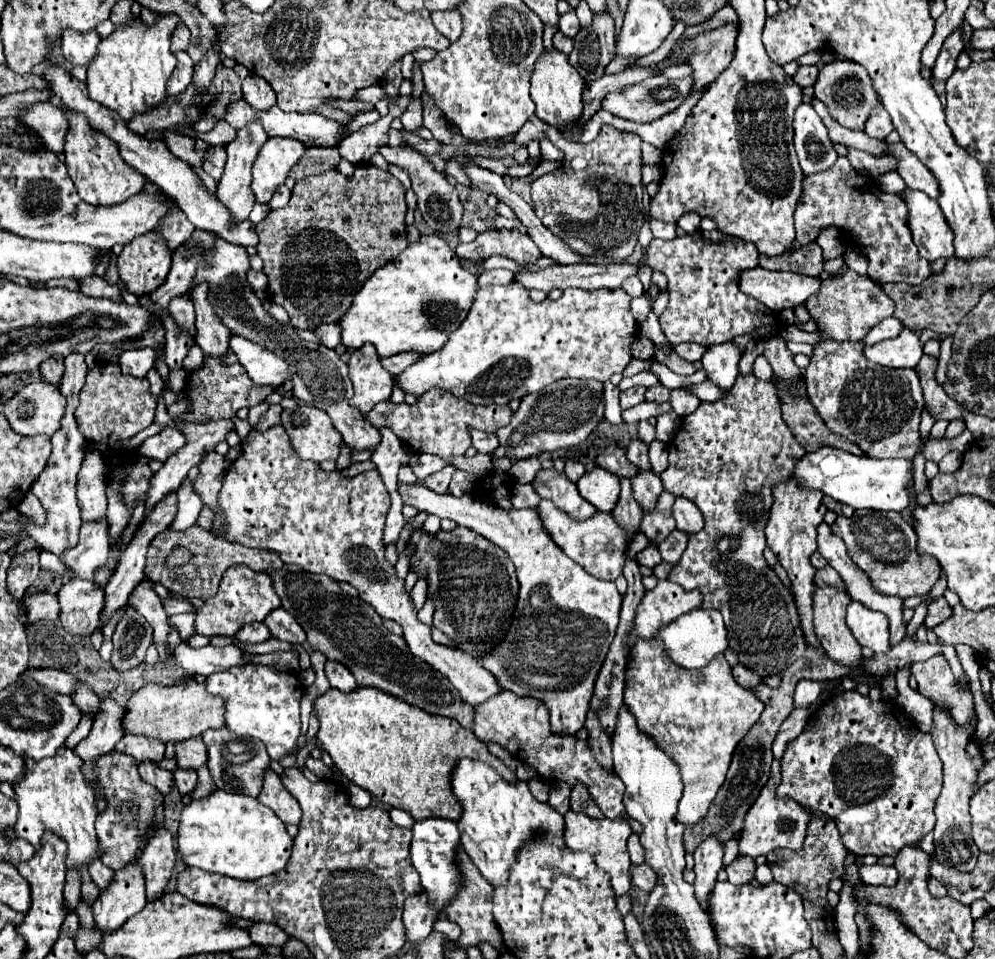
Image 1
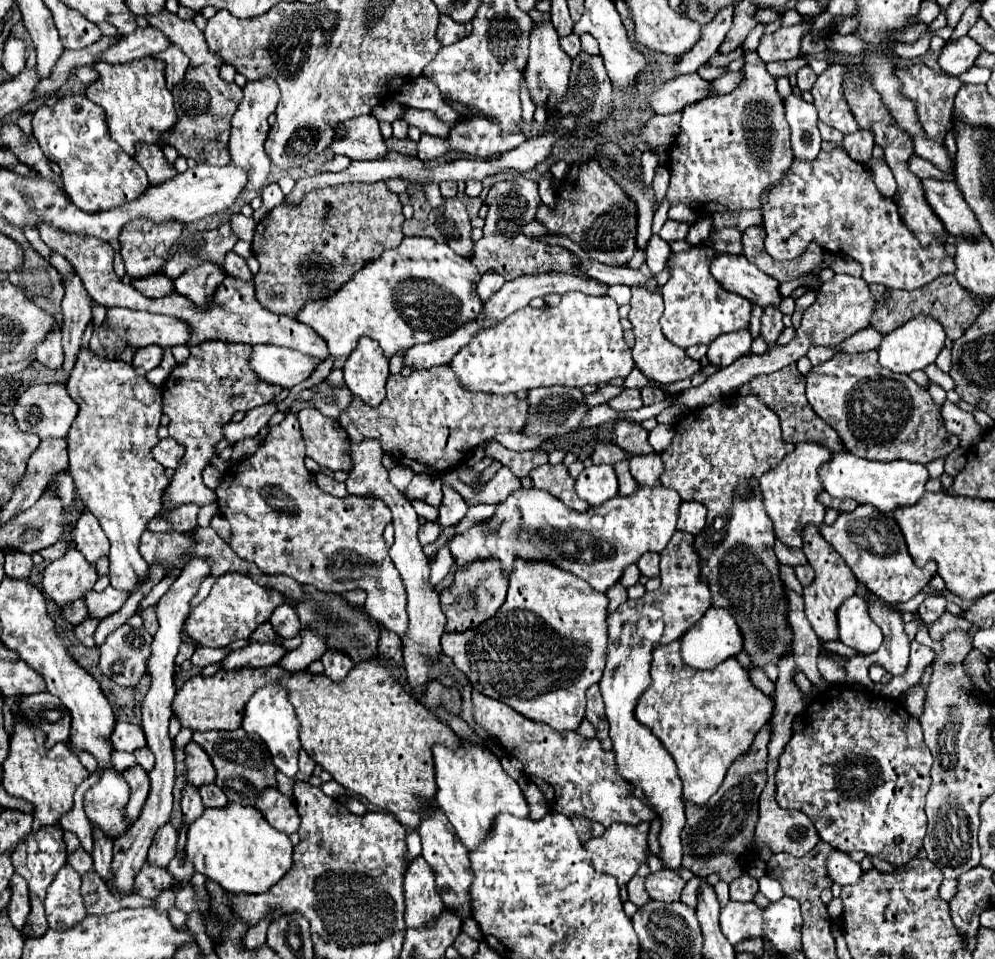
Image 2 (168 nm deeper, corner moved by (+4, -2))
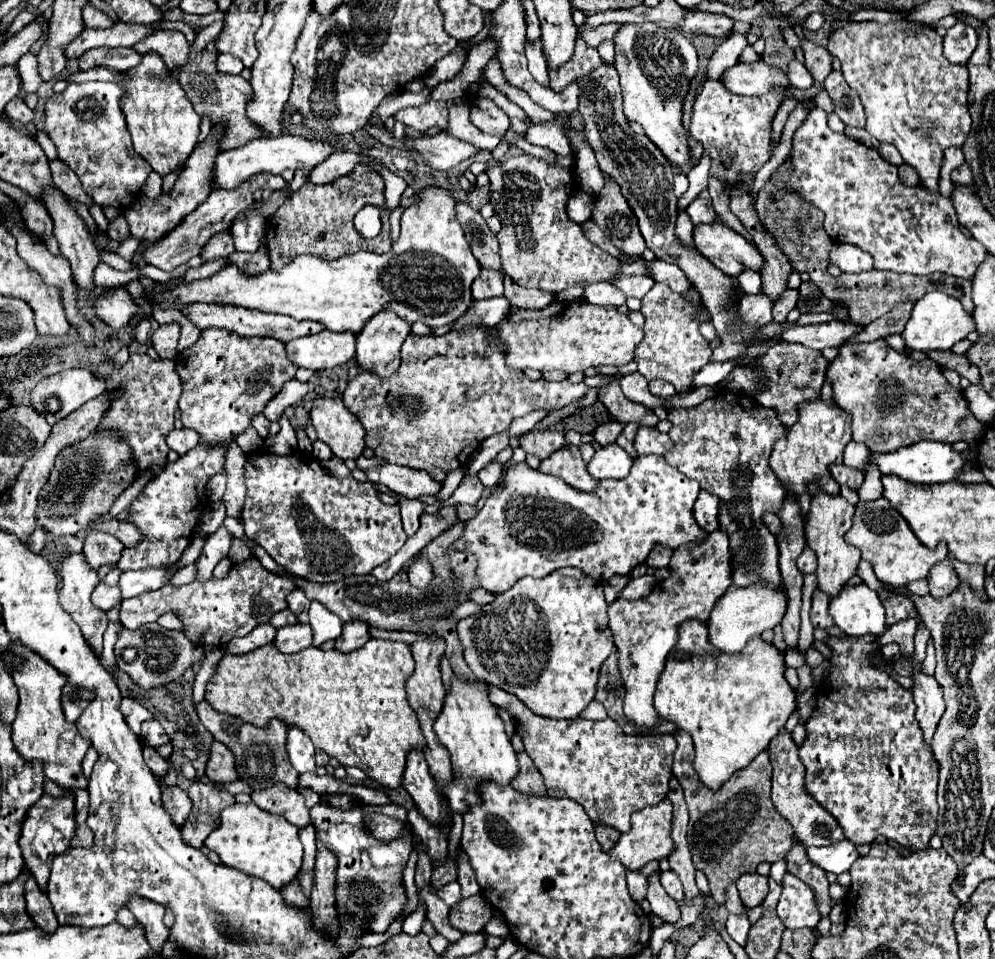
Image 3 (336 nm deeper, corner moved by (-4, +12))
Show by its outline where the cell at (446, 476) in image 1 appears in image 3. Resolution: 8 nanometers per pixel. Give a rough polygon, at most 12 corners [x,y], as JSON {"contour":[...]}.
{"contour":[[398,464],[366,470],[370,482],[406,498],[438,494],[424,470]]}

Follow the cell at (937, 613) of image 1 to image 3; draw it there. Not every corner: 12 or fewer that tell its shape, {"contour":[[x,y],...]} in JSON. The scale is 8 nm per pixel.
{"contour":[[942,560],[930,570],[930,596],[940,600],[958,588],[960,580]]}

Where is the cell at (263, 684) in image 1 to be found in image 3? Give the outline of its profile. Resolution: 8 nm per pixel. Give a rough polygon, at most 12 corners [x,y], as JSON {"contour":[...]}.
{"contour":[[294,724],[286,750],[296,772],[314,772],[314,746]]}

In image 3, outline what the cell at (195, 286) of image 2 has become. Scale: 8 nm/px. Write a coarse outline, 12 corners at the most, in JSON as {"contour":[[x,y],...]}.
{"contour":[[220,232],[206,242],[204,262],[228,258],[234,252],[230,232]]}

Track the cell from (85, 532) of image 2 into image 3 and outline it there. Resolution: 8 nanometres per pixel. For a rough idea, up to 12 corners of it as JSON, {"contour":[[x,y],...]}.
{"contour":[[94,530],[82,554],[92,568],[116,564],[124,546],[116,536]]}

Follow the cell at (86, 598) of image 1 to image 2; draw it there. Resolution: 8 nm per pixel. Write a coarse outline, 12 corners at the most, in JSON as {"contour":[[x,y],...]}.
{"contour":[[108,586],[86,592],[88,618],[106,618],[122,608],[128,594]]}

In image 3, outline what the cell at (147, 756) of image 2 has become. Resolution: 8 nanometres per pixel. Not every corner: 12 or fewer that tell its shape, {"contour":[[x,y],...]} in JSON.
{"contour":[[156,720],[142,724],[140,740],[148,746],[168,742],[164,728]]}

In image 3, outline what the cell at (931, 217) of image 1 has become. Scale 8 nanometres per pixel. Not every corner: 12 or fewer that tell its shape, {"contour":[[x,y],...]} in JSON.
{"contour":[[844,22],[828,52],[866,130],[938,192],[966,142],[968,68],[942,36]]}

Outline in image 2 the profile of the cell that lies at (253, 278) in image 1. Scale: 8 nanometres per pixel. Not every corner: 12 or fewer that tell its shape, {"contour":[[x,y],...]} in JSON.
{"contour":[[236,252],[226,254],[224,266],[228,276],[254,278],[246,260]]}

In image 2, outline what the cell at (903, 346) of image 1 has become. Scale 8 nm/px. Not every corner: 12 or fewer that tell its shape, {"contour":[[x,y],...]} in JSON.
{"contour":[[930,314],[882,338],[880,364],[900,374],[924,370],[946,332]]}

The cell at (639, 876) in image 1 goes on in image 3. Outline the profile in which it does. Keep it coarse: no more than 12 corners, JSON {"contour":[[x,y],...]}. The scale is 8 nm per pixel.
{"contour":[[674,870],[662,872],[662,886],[676,902],[684,900],[682,882]]}

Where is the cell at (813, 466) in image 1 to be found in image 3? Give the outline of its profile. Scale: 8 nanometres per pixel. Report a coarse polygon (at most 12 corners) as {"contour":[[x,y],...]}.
{"contour":[[950,444],[870,452],[862,472],[912,484],[950,482],[964,460]]}

